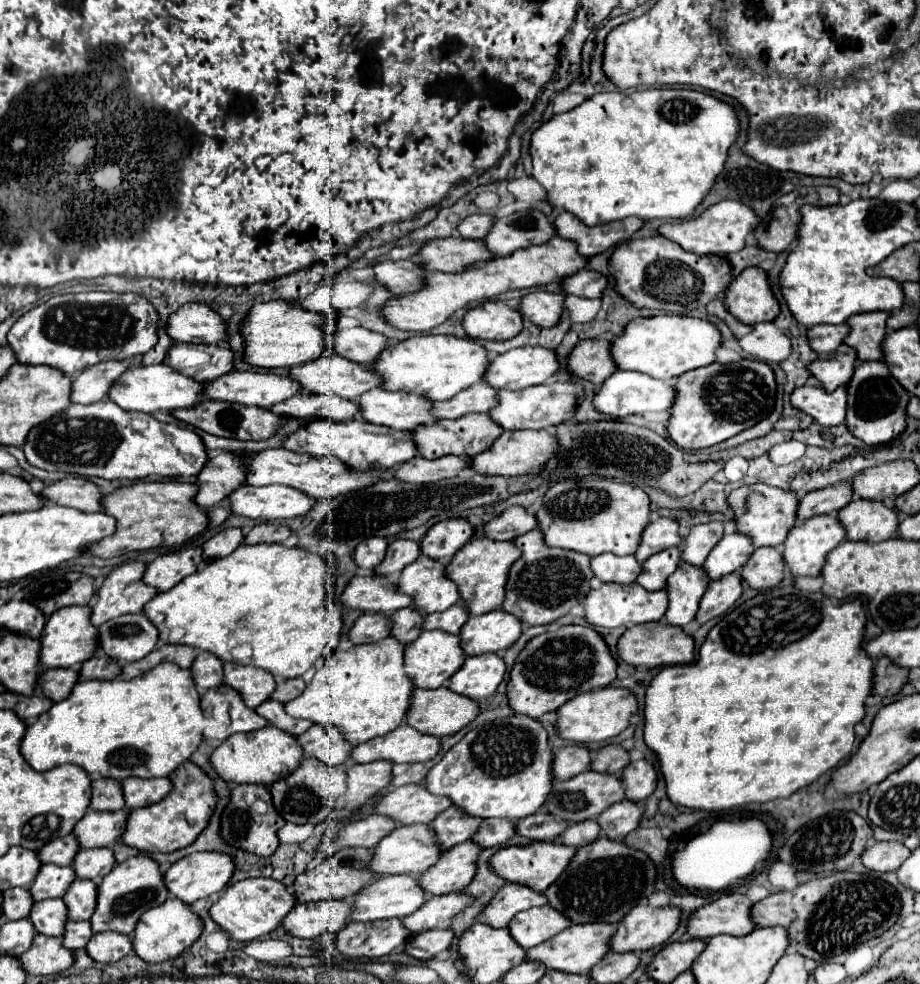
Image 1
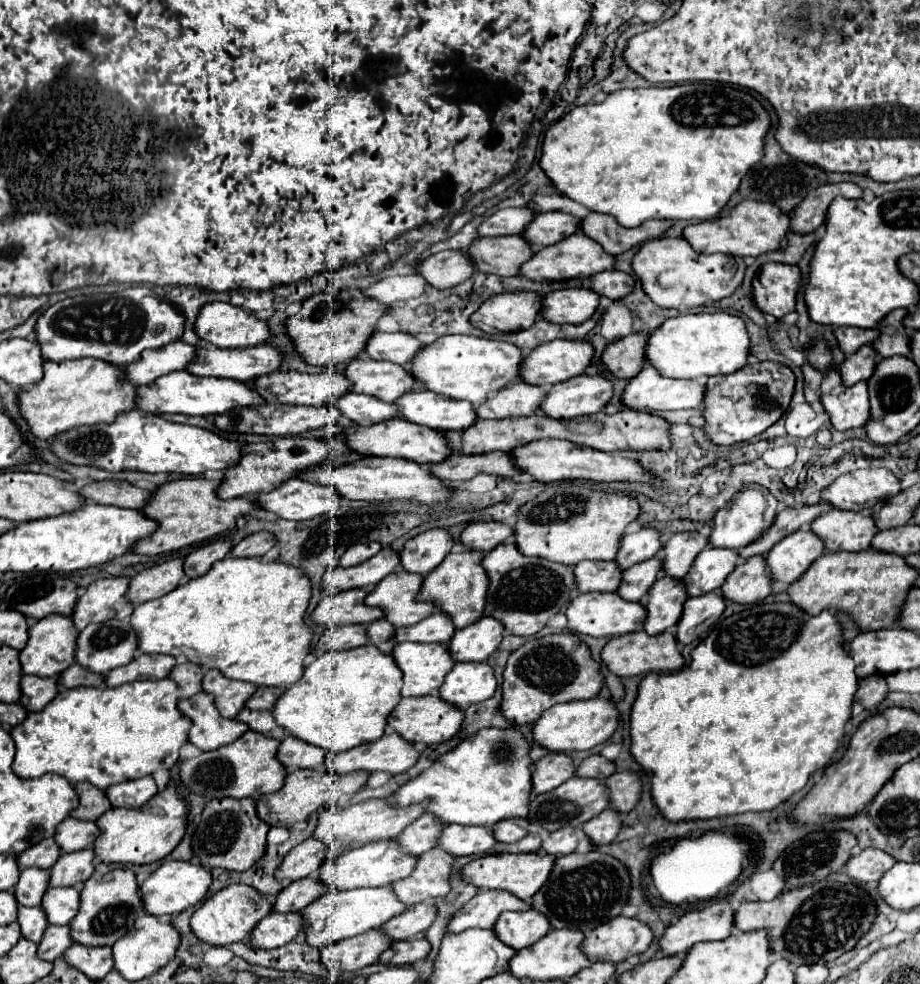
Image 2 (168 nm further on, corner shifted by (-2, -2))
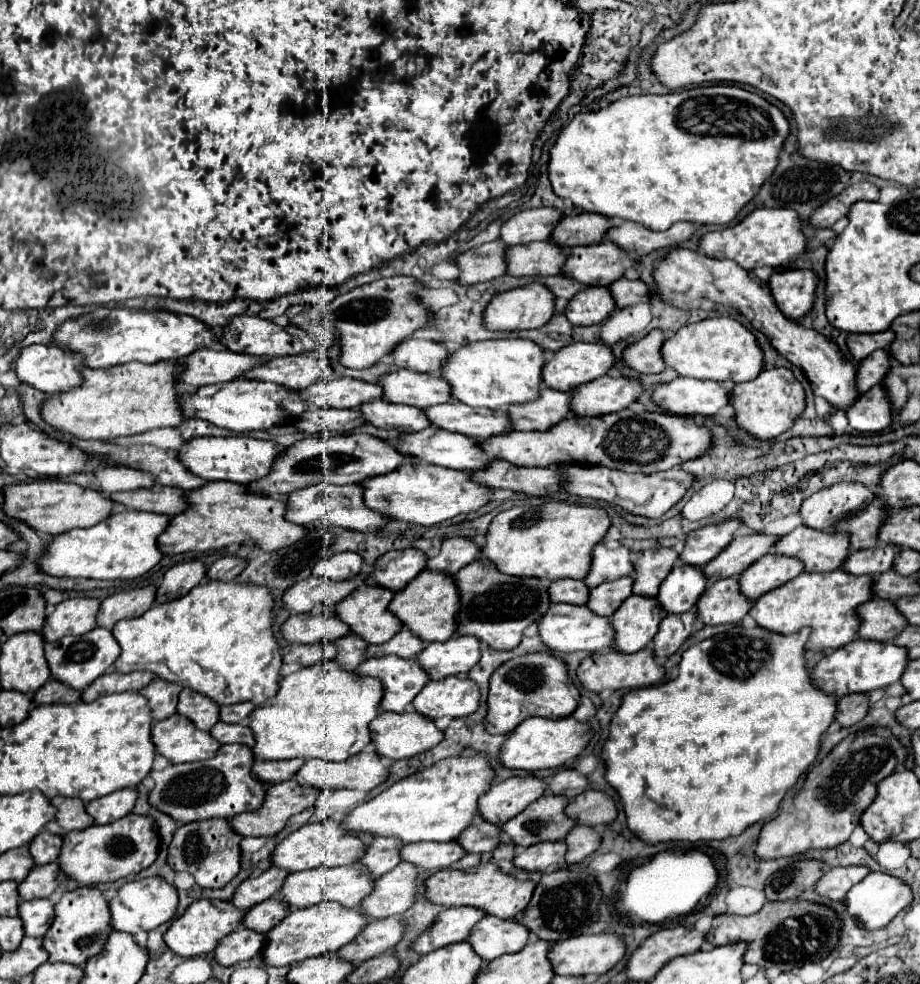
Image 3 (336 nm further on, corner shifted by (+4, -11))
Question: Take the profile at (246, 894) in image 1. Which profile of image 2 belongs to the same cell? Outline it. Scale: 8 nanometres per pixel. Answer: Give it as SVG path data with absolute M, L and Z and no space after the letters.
M230 884L226 888L222 888L220 892L216 892L214 896L210 896L208 900L204 900L204 904L194 912L190 926L194 930L194 934L204 940L204 942L244 942L250 932L256 928L256 924L268 916L274 908L274 904L256 888L250 888L246 884Z

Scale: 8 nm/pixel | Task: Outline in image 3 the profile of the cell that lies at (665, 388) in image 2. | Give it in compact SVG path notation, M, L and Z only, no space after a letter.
M678 377L670 383L658 385L654 401L674 415L716 415L730 403L732 389L716 381L702 381L692 377Z

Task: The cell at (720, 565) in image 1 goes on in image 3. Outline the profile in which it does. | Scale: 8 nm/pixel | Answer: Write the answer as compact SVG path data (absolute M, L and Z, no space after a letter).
M676 563L668 577L662 581L656 601L668 613L686 613L696 605L696 597L706 589L706 577L700 569Z

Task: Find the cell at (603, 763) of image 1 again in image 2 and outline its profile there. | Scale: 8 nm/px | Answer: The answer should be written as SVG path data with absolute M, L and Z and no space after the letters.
M594 754L594 756L588 756L582 760L582 764L576 770L576 776L604 780L606 776L612 776L614 772L616 772L616 764L612 760L600 756L600 754Z

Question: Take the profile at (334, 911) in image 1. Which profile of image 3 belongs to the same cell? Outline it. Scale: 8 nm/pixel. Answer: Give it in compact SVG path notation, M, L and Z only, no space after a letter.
M240 927L240 929L232 931L228 937L222 937L212 953L214 953L214 959L218 965L230 967L230 965L252 959L254 955L260 953L262 947L264 947L262 933L252 933L244 927Z

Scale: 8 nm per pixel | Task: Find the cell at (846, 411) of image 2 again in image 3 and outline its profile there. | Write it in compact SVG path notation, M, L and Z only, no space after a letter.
M884 385L872 387L868 393L860 395L860 401L846 409L850 427L862 433L878 433L892 425L892 407L888 399L888 389Z

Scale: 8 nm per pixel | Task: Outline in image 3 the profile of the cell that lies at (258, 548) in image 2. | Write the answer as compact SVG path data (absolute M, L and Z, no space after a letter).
M220 557L218 561L214 561L208 567L206 579L210 579L210 581L232 581L242 573L244 565L246 565L246 561L240 557Z

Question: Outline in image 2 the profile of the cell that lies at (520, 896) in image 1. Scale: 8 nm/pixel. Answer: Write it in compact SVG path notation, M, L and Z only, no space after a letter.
M480 890L462 912L458 912L448 924L448 932L462 932L468 928L494 928L502 912L530 910L530 902L518 900L506 890Z

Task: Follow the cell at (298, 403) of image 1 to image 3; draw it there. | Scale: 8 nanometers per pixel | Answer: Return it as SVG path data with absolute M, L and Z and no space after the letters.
M370 401L368 405L360 407L362 413L368 417L368 423L384 429L398 429L398 431L422 431L430 427L430 419L424 417L426 413L410 407L410 405L396 405L388 401Z

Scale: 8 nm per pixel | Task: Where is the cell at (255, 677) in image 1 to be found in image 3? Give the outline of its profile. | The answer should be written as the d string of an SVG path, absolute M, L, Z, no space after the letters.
M182 689L180 697L178 697L176 713L190 719L196 725L196 729L200 729L200 731L210 731L212 725L220 721L218 705L212 705L212 701L208 701L208 697L200 695L200 693L192 693L190 689Z

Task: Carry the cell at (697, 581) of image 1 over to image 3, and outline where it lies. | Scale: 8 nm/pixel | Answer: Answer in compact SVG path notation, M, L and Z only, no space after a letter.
M630 595L610 617L614 629L614 651L636 653L652 641L660 621L666 617L664 609L654 597Z

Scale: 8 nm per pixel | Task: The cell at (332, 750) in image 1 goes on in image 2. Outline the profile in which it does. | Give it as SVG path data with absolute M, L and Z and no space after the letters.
M286 736L278 748L278 760L292 770L294 768L320 768L326 762L326 750L306 744L296 736Z

